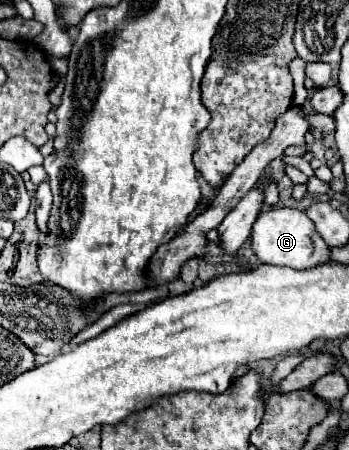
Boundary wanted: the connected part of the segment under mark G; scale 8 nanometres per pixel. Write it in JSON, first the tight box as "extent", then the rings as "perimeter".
{"extent":[252,205,330,269],"perimeter":[[[274,205],[270,209],[262,209],[262,213],[258,213],[256,217],[256,223],[252,225],[252,251],[260,263],[286,265],[292,269],[308,269],[326,263],[330,247],[316,233],[312,221],[306,217],[304,211]]]}

